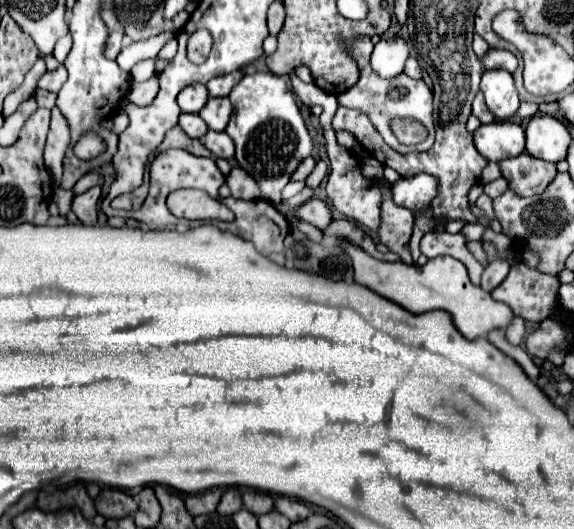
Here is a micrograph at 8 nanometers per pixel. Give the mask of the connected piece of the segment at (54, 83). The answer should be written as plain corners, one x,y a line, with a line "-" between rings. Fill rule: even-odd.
63,64
54,71
47,71
38,81
38,88
48,92
58,93
64,82
67,80
68,73

